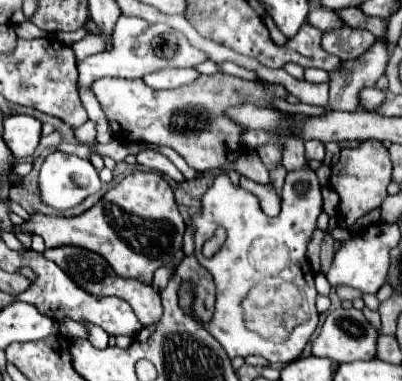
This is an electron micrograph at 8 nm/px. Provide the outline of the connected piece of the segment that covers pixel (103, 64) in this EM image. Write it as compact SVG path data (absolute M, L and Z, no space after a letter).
M120 16L116 26L114 26L114 34L112 34L112 50L108 52L100 52L94 54L82 62L78 62L78 72L80 72L80 98L84 102L84 108L88 114L92 114L92 122L98 126L98 142L100 144L108 144L112 140L112 130L110 124L102 112L102 108L98 104L90 104L92 94L88 92L88 86L104 76L118 76L118 78L142 78L148 72L156 72L162 68L192 68L200 62L208 60L208 56L200 50L196 50L194 46L190 46L190 42L186 40L186 36L174 28L170 28L168 24L150 24L142 18L134 18L134 16Z

